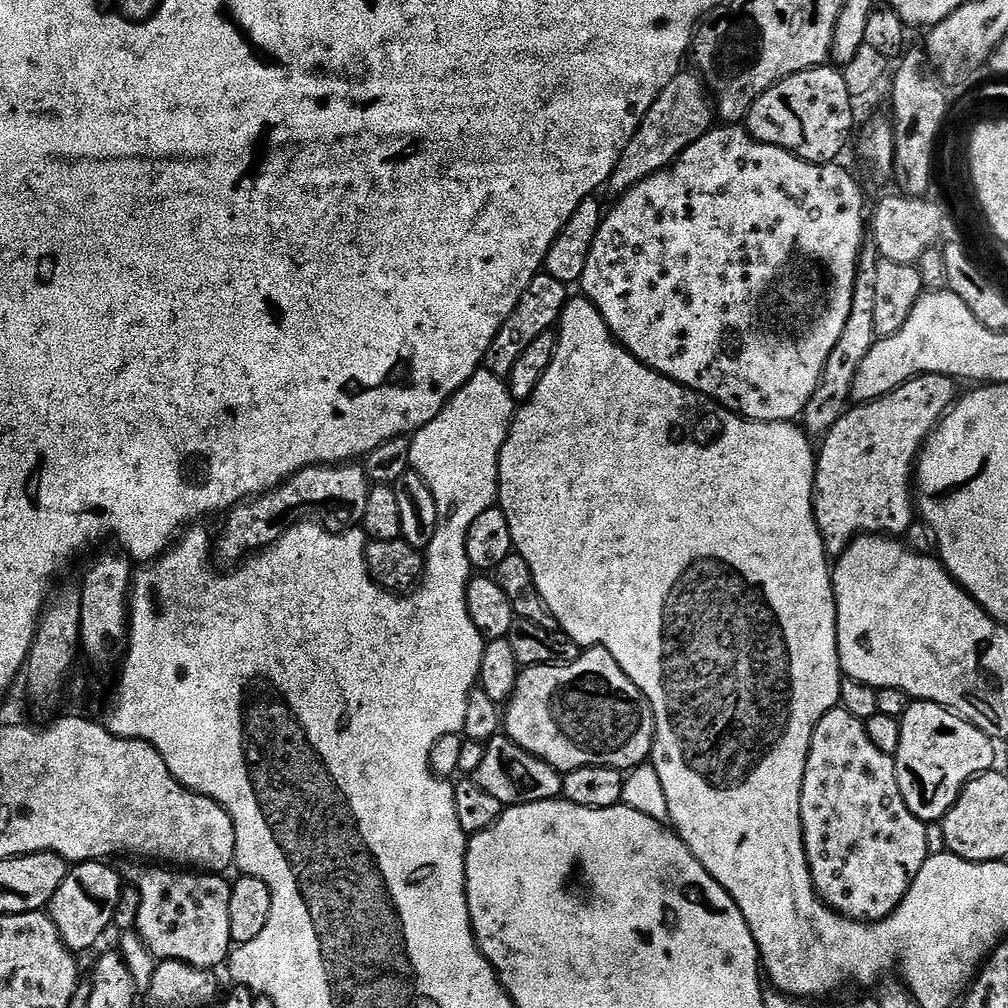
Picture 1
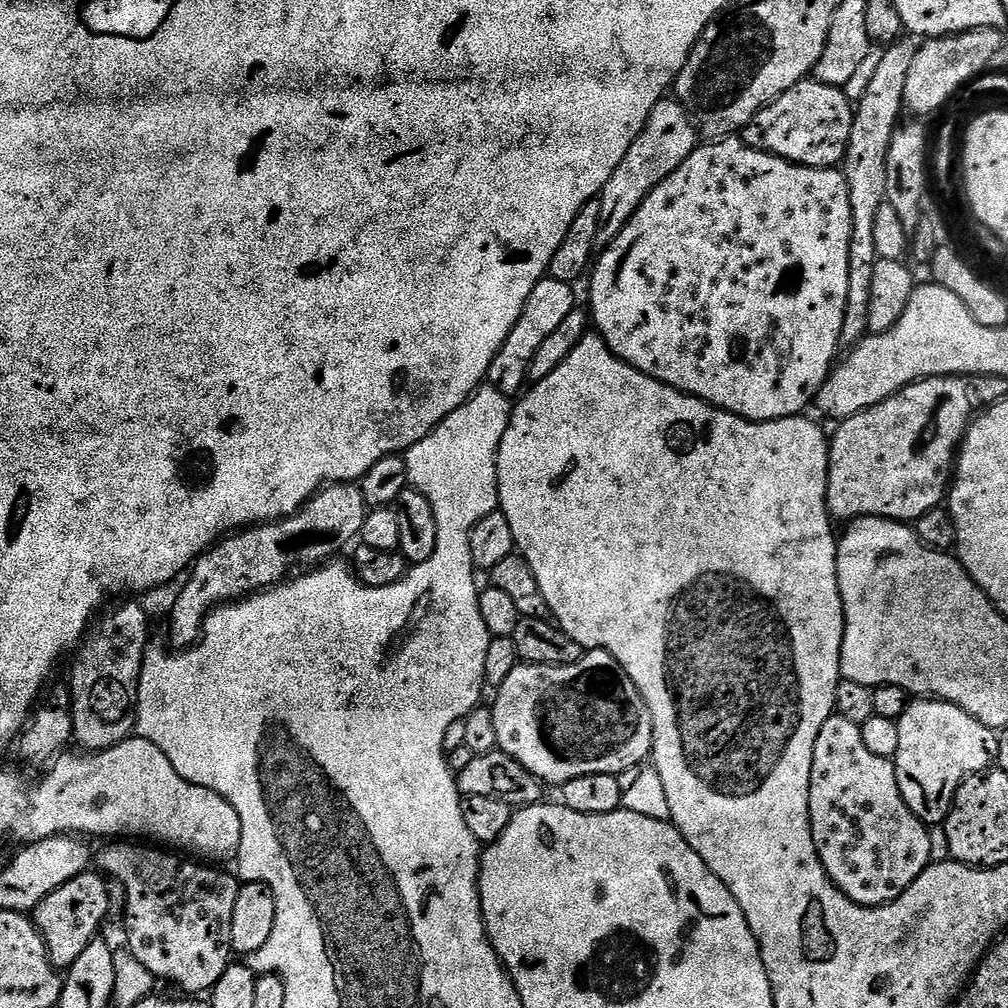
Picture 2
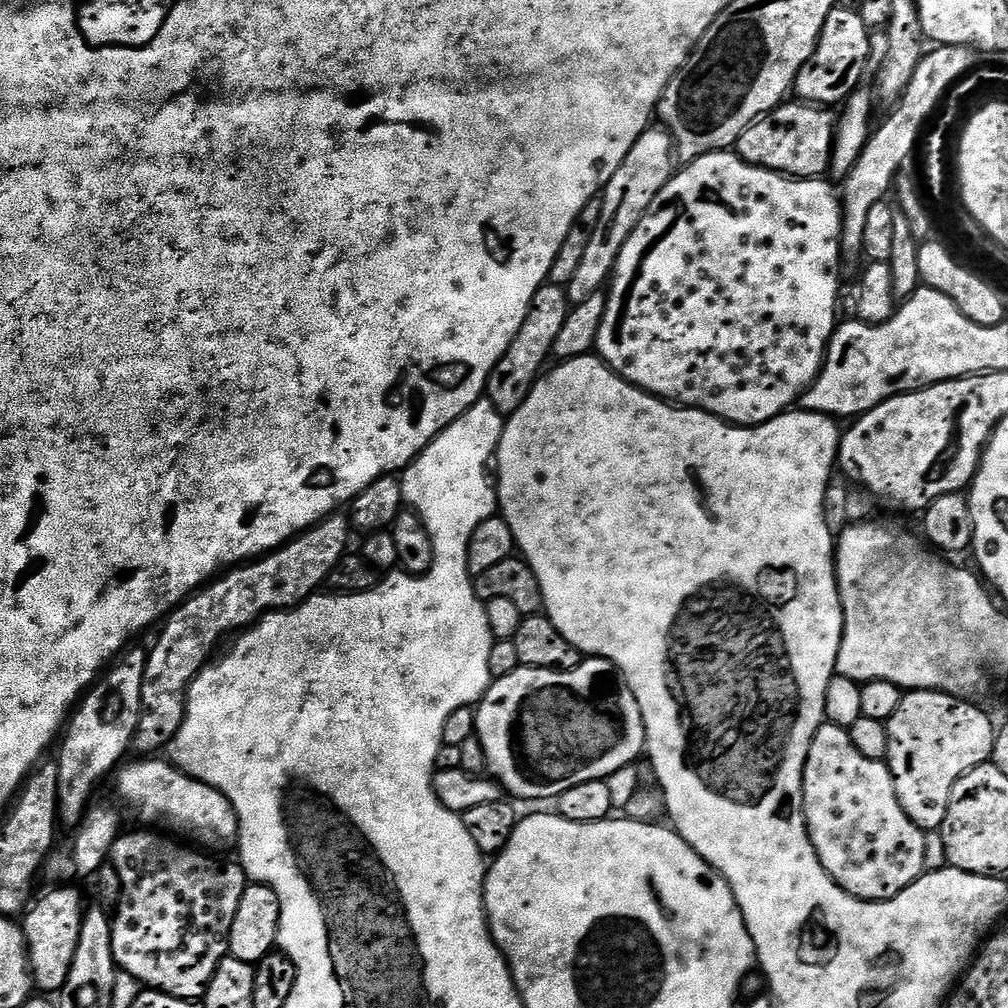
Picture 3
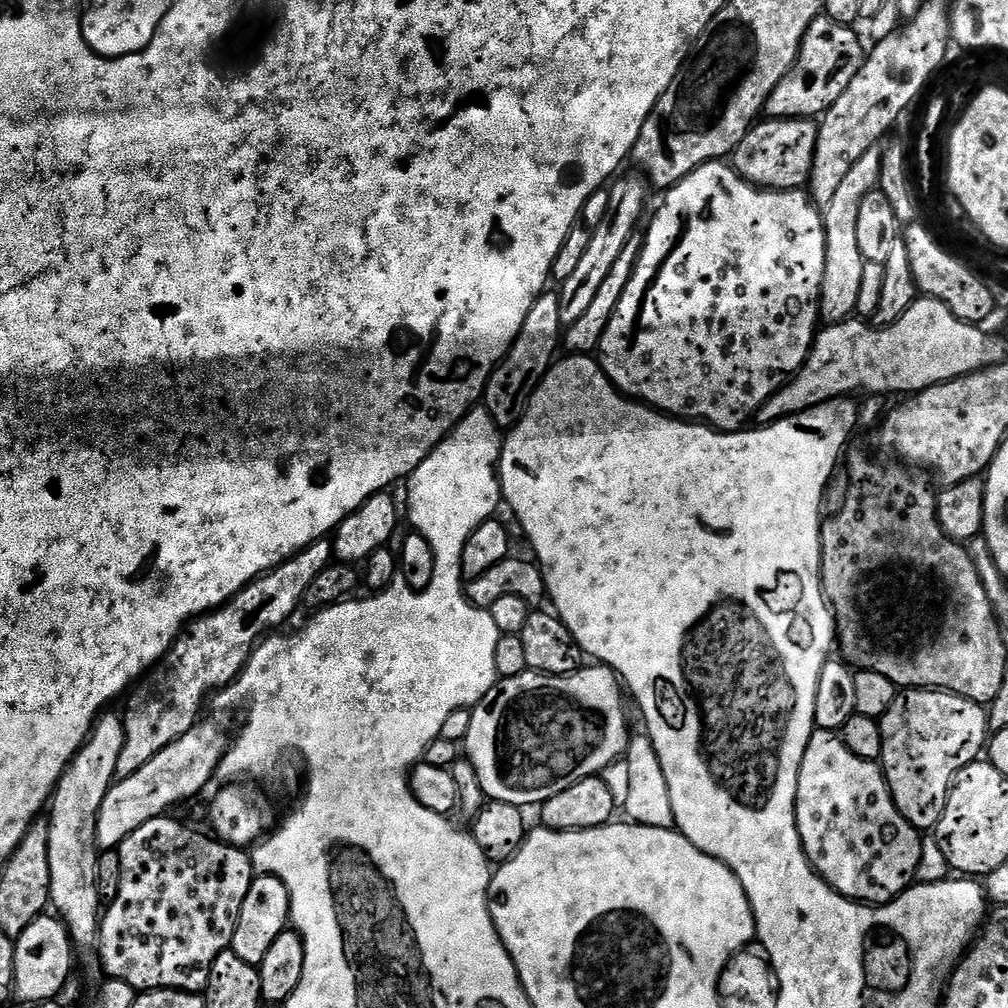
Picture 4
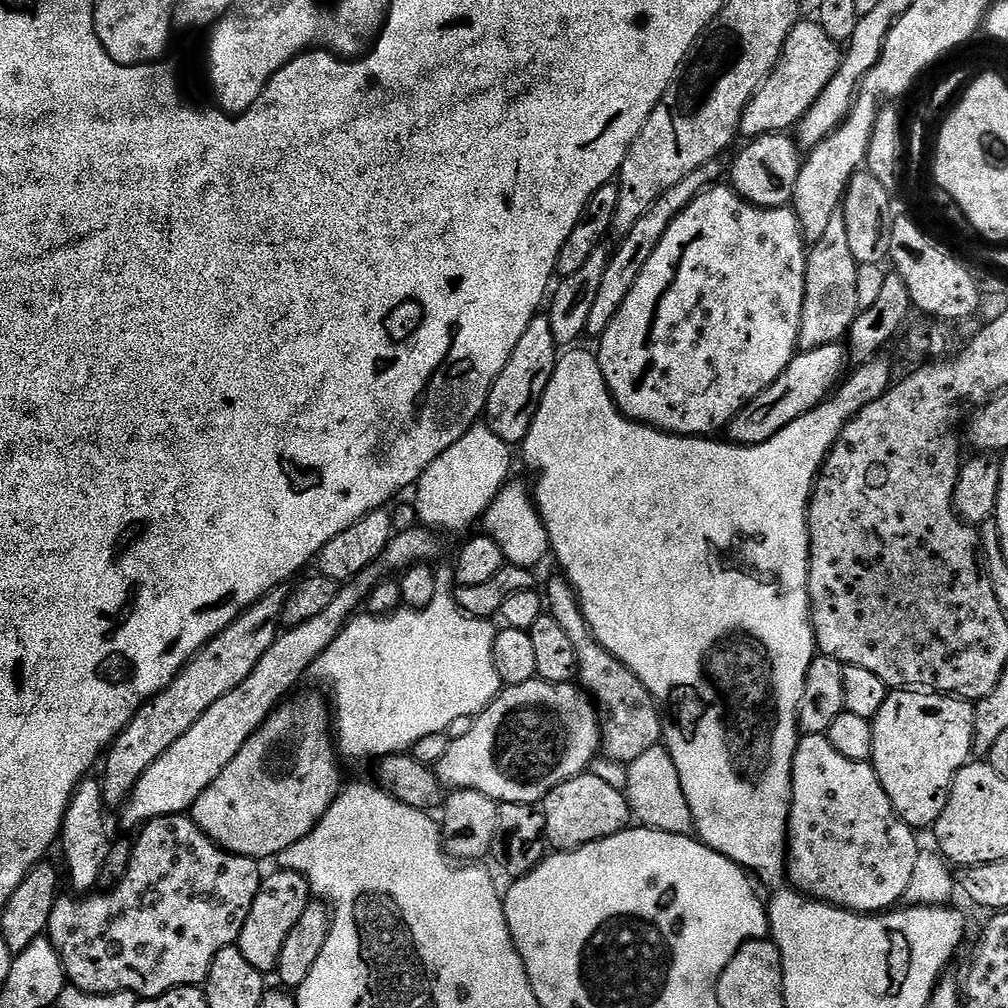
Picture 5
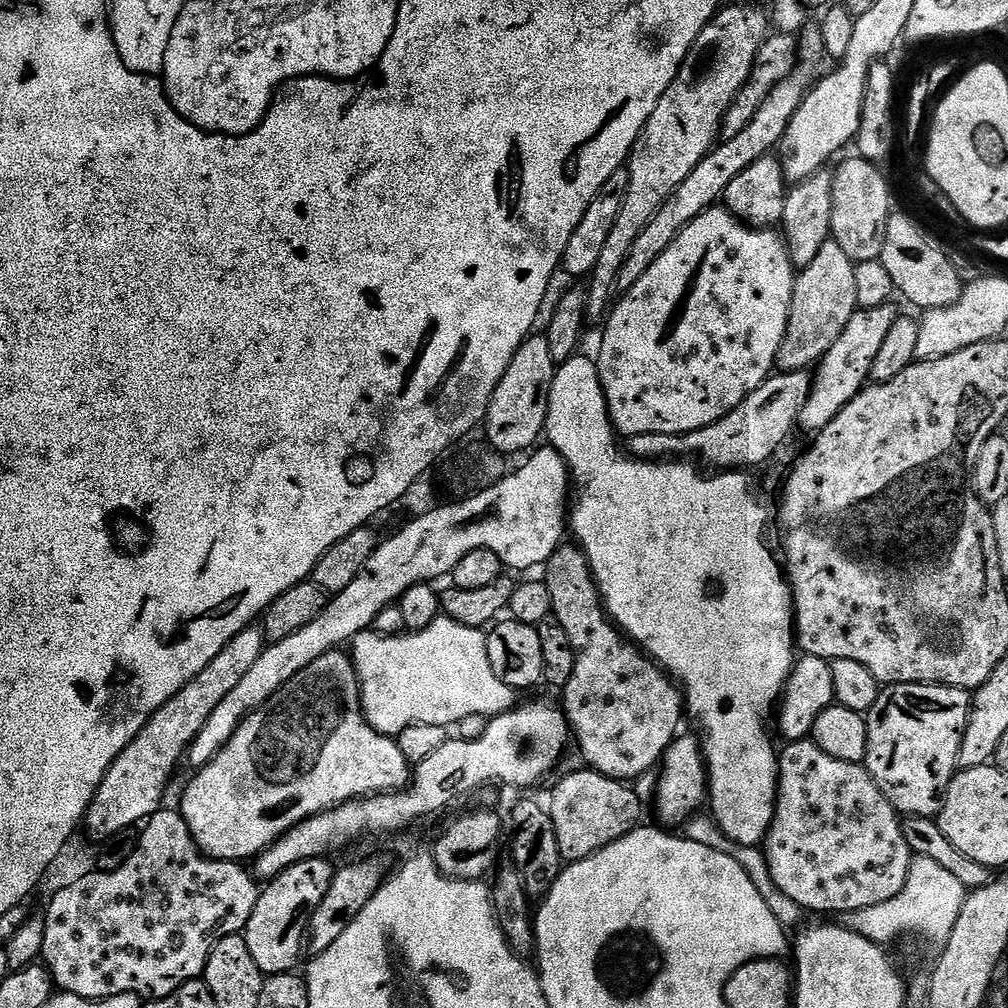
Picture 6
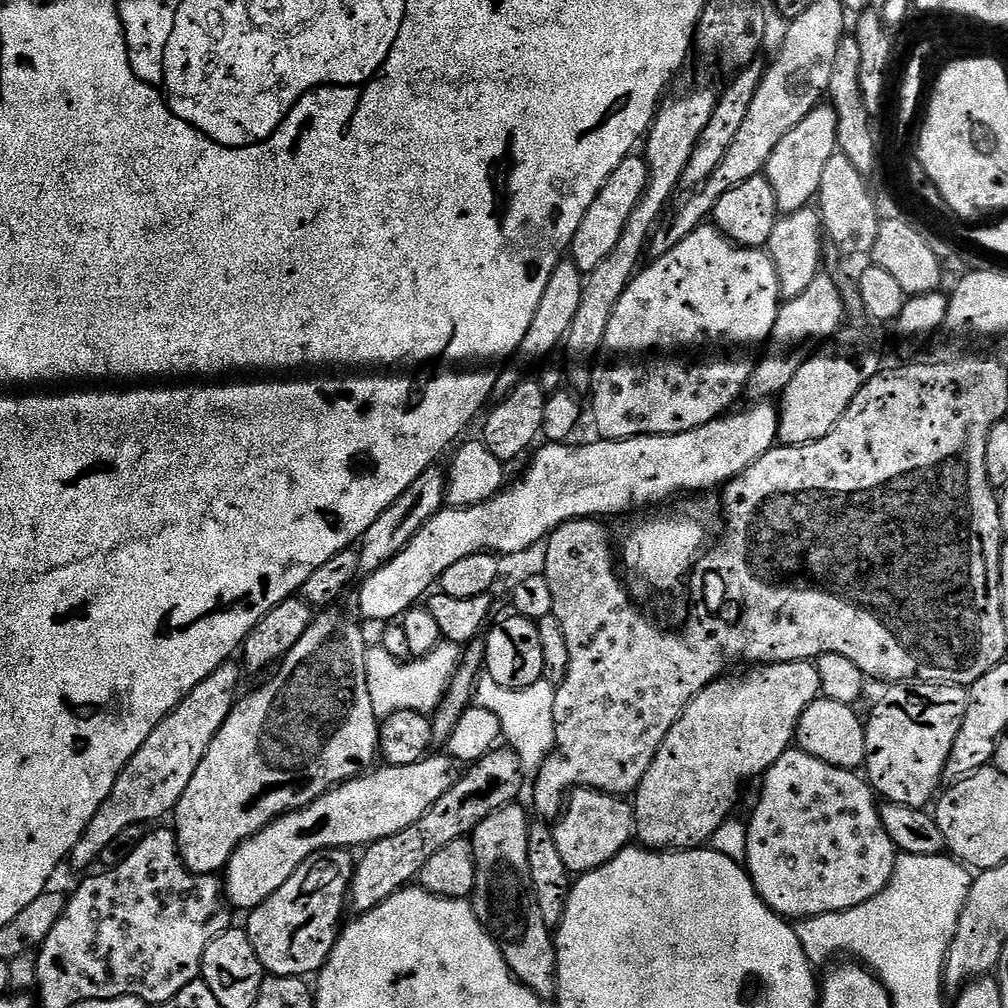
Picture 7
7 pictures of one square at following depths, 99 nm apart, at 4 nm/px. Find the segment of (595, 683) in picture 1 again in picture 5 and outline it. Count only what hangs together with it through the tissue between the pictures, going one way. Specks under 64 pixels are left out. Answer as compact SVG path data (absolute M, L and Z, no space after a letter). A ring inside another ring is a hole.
M539 678L535 680L527 680L521 684L509 684L497 695L496 699L481 711L480 715L475 717L472 722L470 734L466 734L462 738L451 741L449 743L446 754L440 759L440 763L435 765L434 771L440 777L441 785L448 790L459 790L462 788L473 788L482 794L486 794L492 800L509 804L510 802L518 802L519 804L539 805L543 801L544 795L550 790L554 790L554 786L562 786L562 782L566 782L575 776L585 775L589 771L588 768L595 758L596 752L601 751L602 737L600 735L600 718L598 709L590 699L587 692L581 690L575 683L555 684L554 682L546 682Z

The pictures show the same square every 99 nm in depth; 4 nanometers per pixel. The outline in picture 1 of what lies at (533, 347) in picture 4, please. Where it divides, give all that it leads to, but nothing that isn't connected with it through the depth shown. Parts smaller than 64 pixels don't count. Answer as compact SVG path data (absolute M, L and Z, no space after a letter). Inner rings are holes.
M547 274L535 276L530 286L526 286L522 298L518 298L518 306L514 306L514 310L506 318L502 330L498 330L490 350L484 355L483 367L496 376L508 377L514 362L522 358L522 350L526 350L526 346L530 346L534 338L544 332L552 332L557 327L560 311L567 306L569 299L569 285L558 282L558 278L550 278Z

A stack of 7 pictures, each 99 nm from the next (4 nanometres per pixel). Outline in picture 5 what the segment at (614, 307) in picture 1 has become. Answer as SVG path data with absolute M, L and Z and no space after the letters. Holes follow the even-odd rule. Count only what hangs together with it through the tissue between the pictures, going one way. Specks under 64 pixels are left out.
M713 186L707 192L701 192L696 200L678 214L662 234L662 242L658 242L658 250L650 254L650 262L642 266L642 274L634 282L630 294L626 294L626 302L614 314L614 322L606 326L604 335L599 337L600 352L598 359L600 369L606 378L606 386L610 390L613 402L619 406L623 416L637 420L640 424L648 424L661 432L673 432L676 436L711 437L719 430L727 429L737 414L745 408L758 394L766 391L780 377L797 355L802 326L802 306L806 294L806 272L808 270L809 249L806 247L804 231L791 207L759 208L747 204L731 186Z

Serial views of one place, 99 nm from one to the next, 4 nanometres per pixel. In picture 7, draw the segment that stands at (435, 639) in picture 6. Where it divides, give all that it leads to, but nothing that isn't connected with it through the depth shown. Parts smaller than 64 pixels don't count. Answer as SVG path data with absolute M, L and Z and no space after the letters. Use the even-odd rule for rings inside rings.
M441 642L433 652L427 652L424 656L409 659L407 662L386 654L383 646L369 647L366 678L370 686L370 702L374 702L374 714L383 718L398 710L425 714L435 712L448 692L448 683L460 666L461 655L461 645L449 642ZM484 674L479 677L474 700L477 705L493 711L501 720L503 739L514 749L516 757L520 759L520 767L525 770L538 770L543 766L544 759L551 756L556 747L555 697L556 685L546 679L534 682L534 686L514 689L498 686L498 682L494 682L494 678Z

